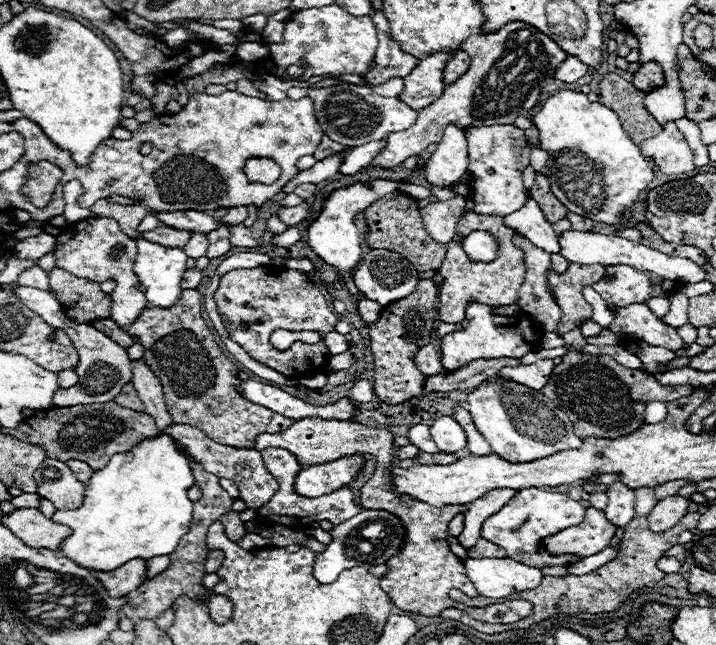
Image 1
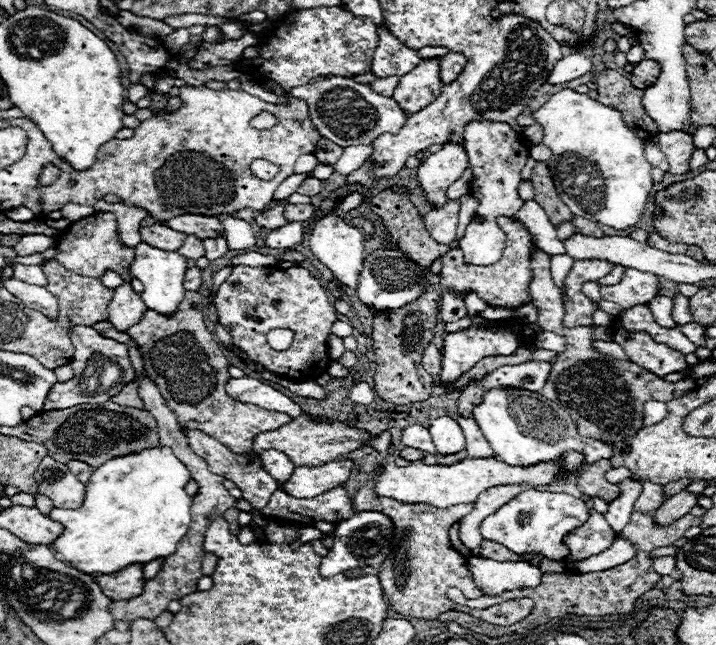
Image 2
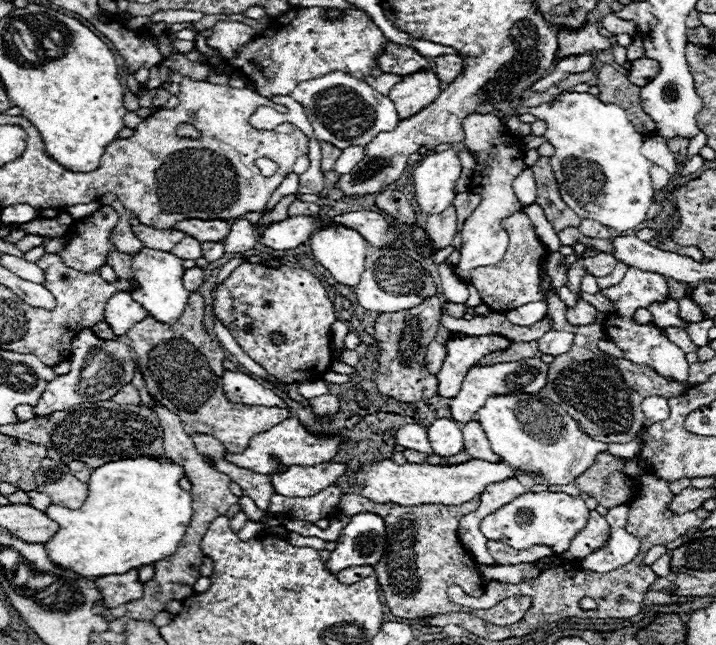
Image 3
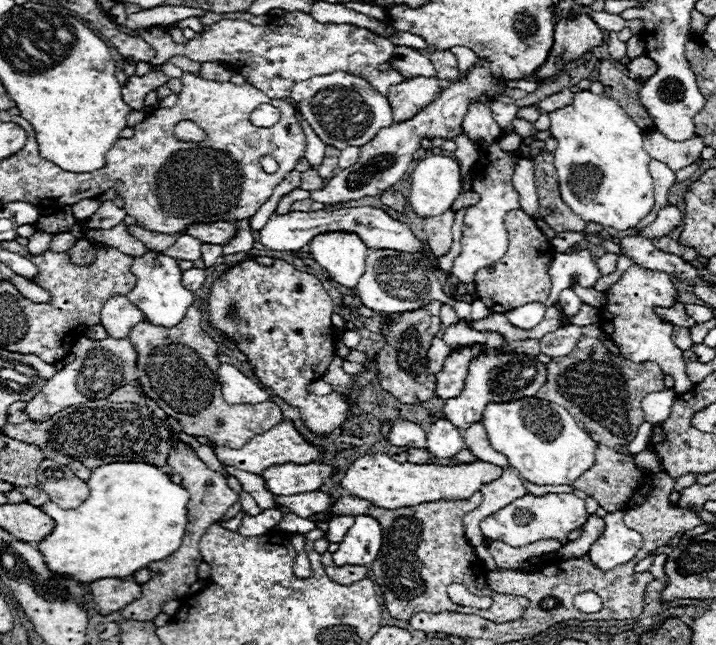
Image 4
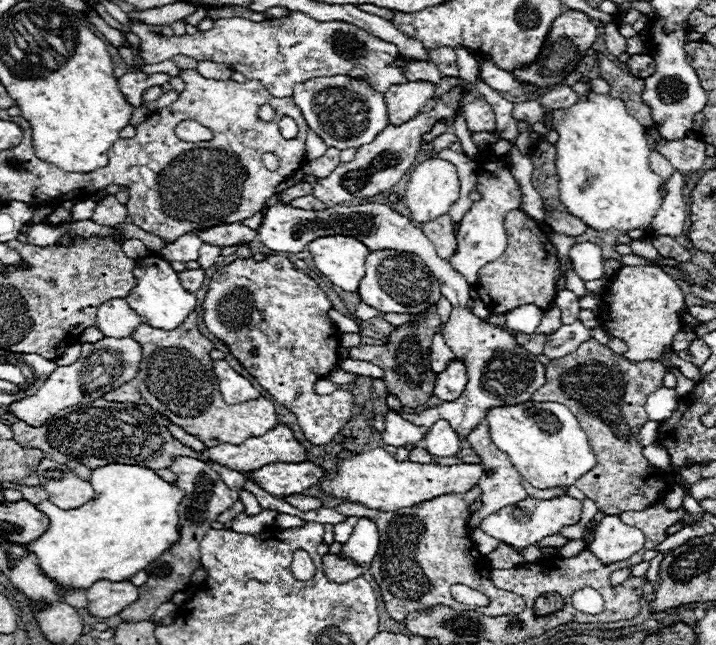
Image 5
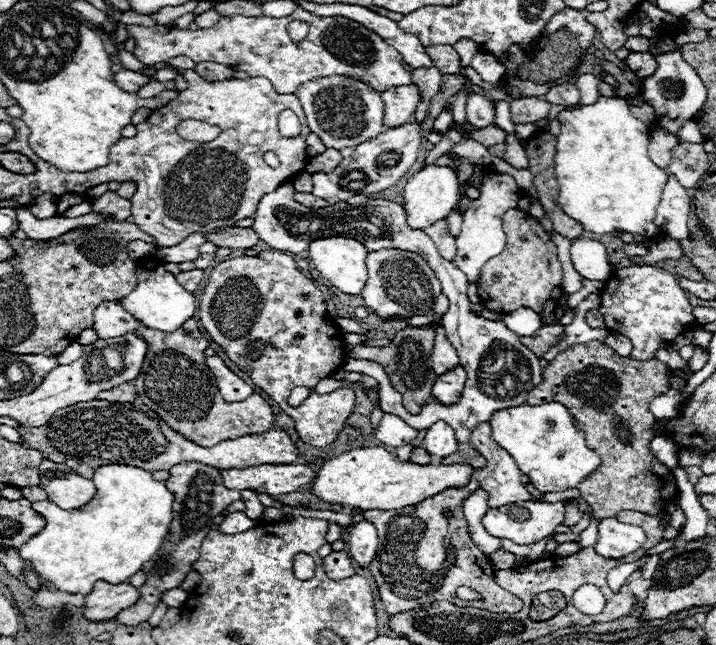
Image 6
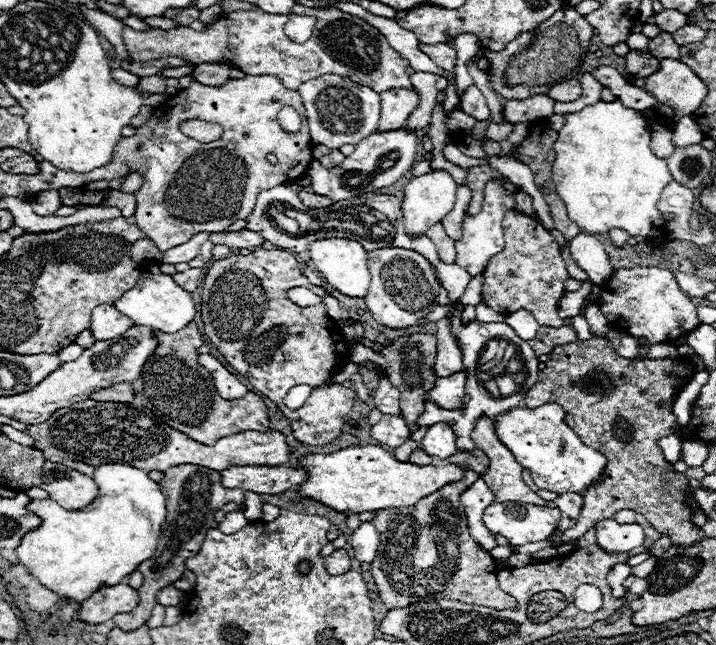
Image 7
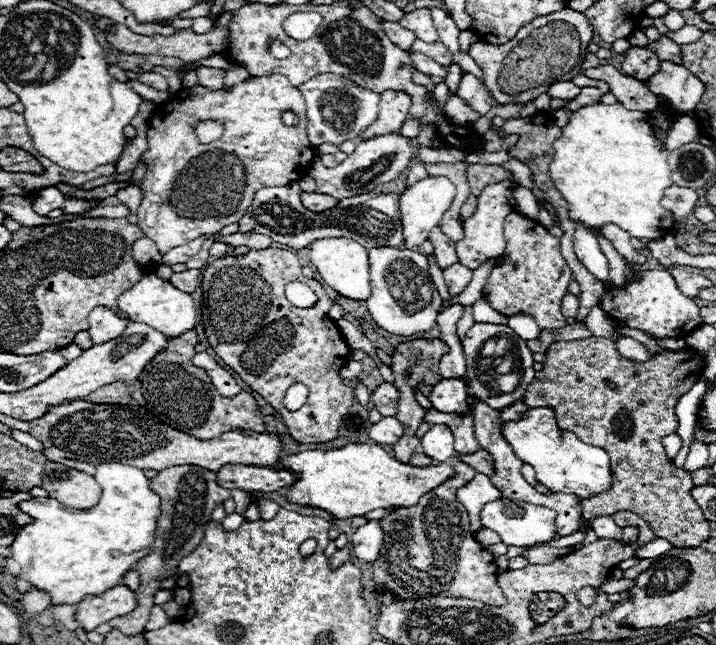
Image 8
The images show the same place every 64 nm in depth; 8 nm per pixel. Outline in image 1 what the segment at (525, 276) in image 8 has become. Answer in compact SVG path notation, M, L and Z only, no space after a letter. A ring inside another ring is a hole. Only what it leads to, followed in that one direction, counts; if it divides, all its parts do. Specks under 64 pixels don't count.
M464 212L458 220L456 226L456 236L450 244L446 244L446 258L440 266L440 276L444 276L444 286L440 288L438 296L438 316L445 323L456 324L463 320L466 304L470 302L480 302L480 304L490 304L492 308L498 306L508 306L518 302L518 290L524 284L524 254L520 248L512 244L512 234L514 230L506 228L500 216L484 216L484 214L474 214L474 212ZM474 230L486 230L492 232L500 240L500 250L494 262L472 262L468 254L462 248L462 240L474 232Z

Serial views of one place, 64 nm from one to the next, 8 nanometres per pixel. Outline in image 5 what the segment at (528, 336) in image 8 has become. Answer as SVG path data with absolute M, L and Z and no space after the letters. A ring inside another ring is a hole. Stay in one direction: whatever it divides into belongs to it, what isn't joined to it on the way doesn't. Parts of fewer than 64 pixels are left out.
M533 304L518 306L506 312L506 324L522 334L530 334L540 324L542 318L543 310Z

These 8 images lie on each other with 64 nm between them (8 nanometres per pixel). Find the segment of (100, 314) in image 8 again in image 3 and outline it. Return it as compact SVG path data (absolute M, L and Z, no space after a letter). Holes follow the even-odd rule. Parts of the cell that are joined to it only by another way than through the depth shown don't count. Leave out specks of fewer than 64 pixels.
M116 292L106 304L104 322L108 322L112 326L116 336L126 336L128 328L132 328L132 324L144 320L146 316L148 316L148 312L132 300L130 292Z

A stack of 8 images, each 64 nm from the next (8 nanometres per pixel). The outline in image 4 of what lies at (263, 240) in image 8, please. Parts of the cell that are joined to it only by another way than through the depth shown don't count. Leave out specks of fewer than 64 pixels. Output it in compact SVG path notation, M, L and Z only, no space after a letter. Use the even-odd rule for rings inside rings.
M212 222L212 224L190 224L186 234L196 236L200 242L208 244L226 244L234 234L236 226L230 222Z

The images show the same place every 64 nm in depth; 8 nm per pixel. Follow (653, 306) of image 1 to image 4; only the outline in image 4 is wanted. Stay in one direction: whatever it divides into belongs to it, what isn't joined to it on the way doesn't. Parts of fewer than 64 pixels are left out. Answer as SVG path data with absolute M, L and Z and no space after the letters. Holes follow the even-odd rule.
M678 302L678 304L672 306L672 308L656 308L656 314L658 314L664 322L668 322L668 324L672 324L672 326L692 328L692 324L696 324L690 316L684 314L684 304L682 304L682 302Z

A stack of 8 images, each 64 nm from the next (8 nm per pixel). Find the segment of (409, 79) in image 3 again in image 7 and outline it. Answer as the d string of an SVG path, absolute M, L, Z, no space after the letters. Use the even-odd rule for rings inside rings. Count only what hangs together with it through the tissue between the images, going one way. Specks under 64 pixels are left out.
M394 88L380 94L382 96L382 118L380 118L380 130L398 130L406 124L408 116L418 106L418 94L416 90L406 88Z

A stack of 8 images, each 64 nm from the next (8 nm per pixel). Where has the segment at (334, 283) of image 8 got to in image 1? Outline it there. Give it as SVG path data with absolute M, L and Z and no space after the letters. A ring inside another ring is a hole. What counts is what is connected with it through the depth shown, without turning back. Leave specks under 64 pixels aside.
M370 180L370 182L354 182L350 186L338 188L334 192L330 192L330 196L324 200L322 210L318 214L318 218L308 226L308 246L326 262L332 264L334 268L340 270L340 274L346 278L346 286L351 294L357 296L360 300L364 299L364 295L354 286L352 278L350 278L350 270L362 260L362 238L360 232L354 224L354 216L364 212L368 206L372 206L372 202L376 202L376 198L386 196L388 192L398 192L410 198L438 198L438 200L446 200L452 198L454 194L450 190L432 190L432 188L422 188L422 186L414 186L414 184L398 184L398 182L390 182L390 180Z

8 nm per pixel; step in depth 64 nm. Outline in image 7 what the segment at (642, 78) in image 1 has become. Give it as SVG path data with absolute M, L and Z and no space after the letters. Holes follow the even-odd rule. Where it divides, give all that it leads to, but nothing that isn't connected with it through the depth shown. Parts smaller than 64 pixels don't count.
M630 50L626 54L626 70L632 78L646 78L658 70L658 58L654 58L650 52Z

